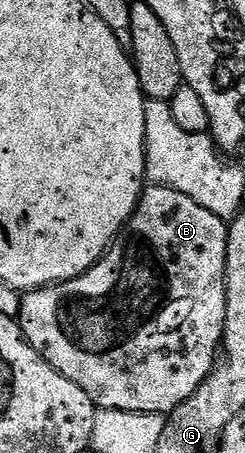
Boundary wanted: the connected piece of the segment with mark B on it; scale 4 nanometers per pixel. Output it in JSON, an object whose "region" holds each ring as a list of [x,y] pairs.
{"region":[[[157,188],[155,194],[161,200],[142,195],[123,239],[114,240],[95,266],[74,280],[35,288],[21,297],[19,320],[25,341],[63,378],[71,378],[98,409],[174,412],[199,390],[221,351],[227,314],[228,223],[170,188]]]}

